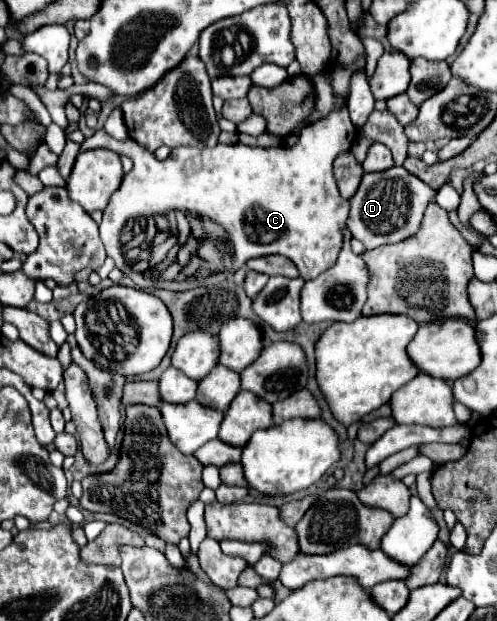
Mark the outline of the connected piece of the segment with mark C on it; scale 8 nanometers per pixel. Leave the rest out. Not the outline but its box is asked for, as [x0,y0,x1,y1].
[81,109,357,289]

